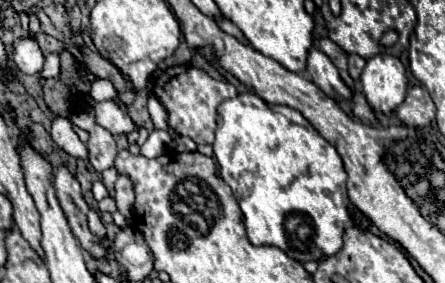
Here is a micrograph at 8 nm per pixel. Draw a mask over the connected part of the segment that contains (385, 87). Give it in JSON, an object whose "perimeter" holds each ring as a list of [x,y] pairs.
{"perimeter":[[[378,54],[366,62],[362,72],[362,92],[378,114],[394,112],[406,96],[408,78],[402,62],[388,54]]]}

